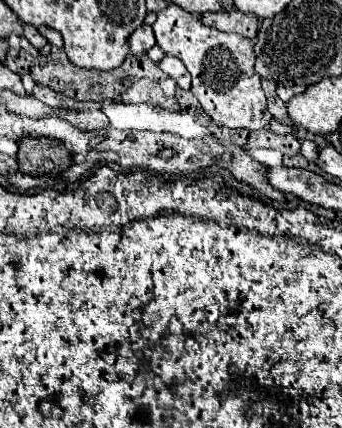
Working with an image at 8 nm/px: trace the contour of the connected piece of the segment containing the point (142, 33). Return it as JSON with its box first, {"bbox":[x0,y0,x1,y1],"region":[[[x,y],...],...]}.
{"bbox":[129,25,155,57],"region":[[[139,25],[129,37],[129,51],[135,57],[141,57],[153,45],[155,45],[155,35],[153,35],[153,29],[149,25]]]}

